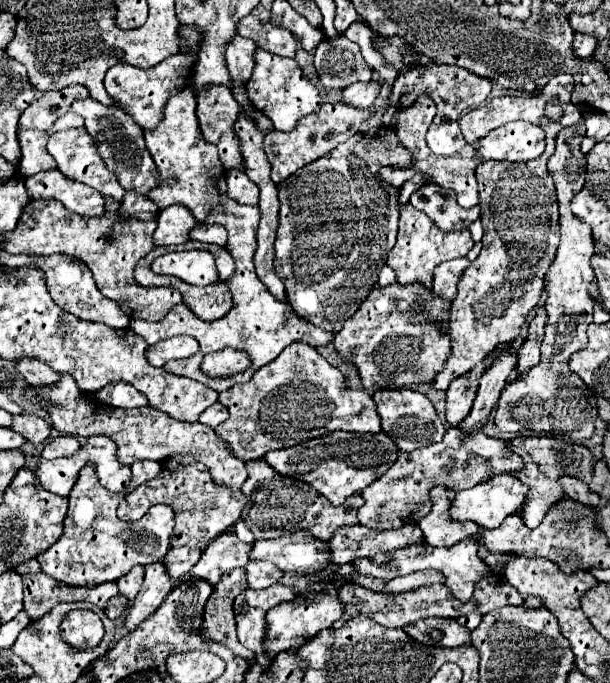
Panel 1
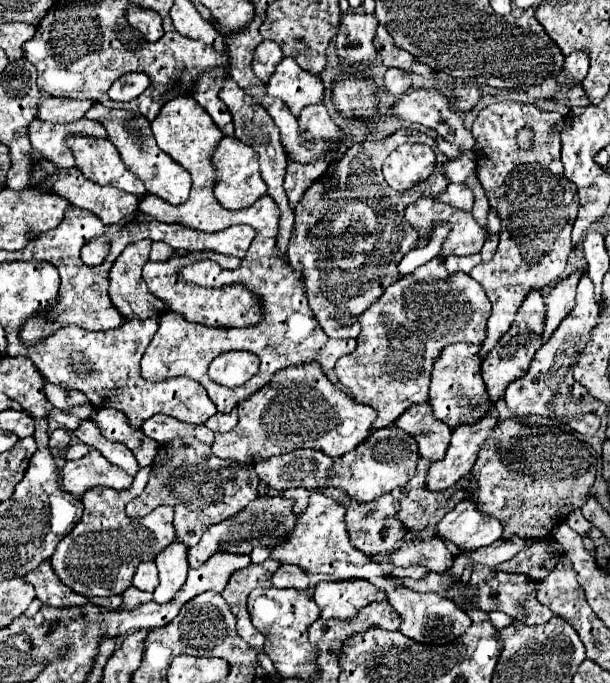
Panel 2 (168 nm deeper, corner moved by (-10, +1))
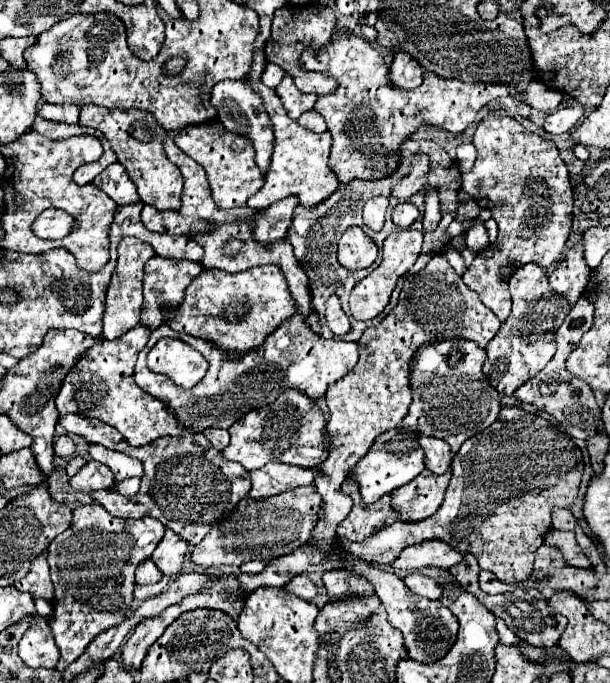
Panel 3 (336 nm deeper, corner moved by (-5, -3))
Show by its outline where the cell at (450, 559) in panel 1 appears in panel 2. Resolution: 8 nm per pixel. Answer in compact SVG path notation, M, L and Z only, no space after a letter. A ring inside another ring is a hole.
M409 565L409 567L395 567L393 577L411 577L411 579L423 579L429 573L427 567L423 565Z

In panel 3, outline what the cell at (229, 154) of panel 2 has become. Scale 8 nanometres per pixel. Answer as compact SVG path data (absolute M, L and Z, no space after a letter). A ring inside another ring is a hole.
M206 121L194 127L186 127L176 137L176 145L204 167L208 181L210 181L212 199L220 209L232 209L232 207L246 205L246 201L262 189L264 177L254 163L254 149L250 147L250 141L246 137L228 133L222 127L222 123Z

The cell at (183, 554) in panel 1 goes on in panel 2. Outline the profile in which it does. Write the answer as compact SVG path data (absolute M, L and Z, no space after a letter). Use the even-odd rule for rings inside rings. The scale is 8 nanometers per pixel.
M259 495L247 507L243 507L243 511L239 511L239 515L233 515L231 519L227 519L219 525L211 525L203 533L201 541L195 547L189 547L189 565L199 567L217 551L251 553L253 547L257 547L257 545L265 545L267 549L277 547L279 541L283 543L287 539L287 535L293 531L297 519L299 517L295 517L295 513L293 513L293 501L291 499L285 499L279 495L275 495L275 497Z

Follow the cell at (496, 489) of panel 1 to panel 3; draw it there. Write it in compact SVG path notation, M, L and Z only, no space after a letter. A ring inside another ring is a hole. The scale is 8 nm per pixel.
M440 539L424 541L406 547L400 557L392 563L392 567L398 569L422 569L422 567L438 567L438 569L450 569L456 563L460 563L464 557L462 551L454 549L450 543L444 543Z

